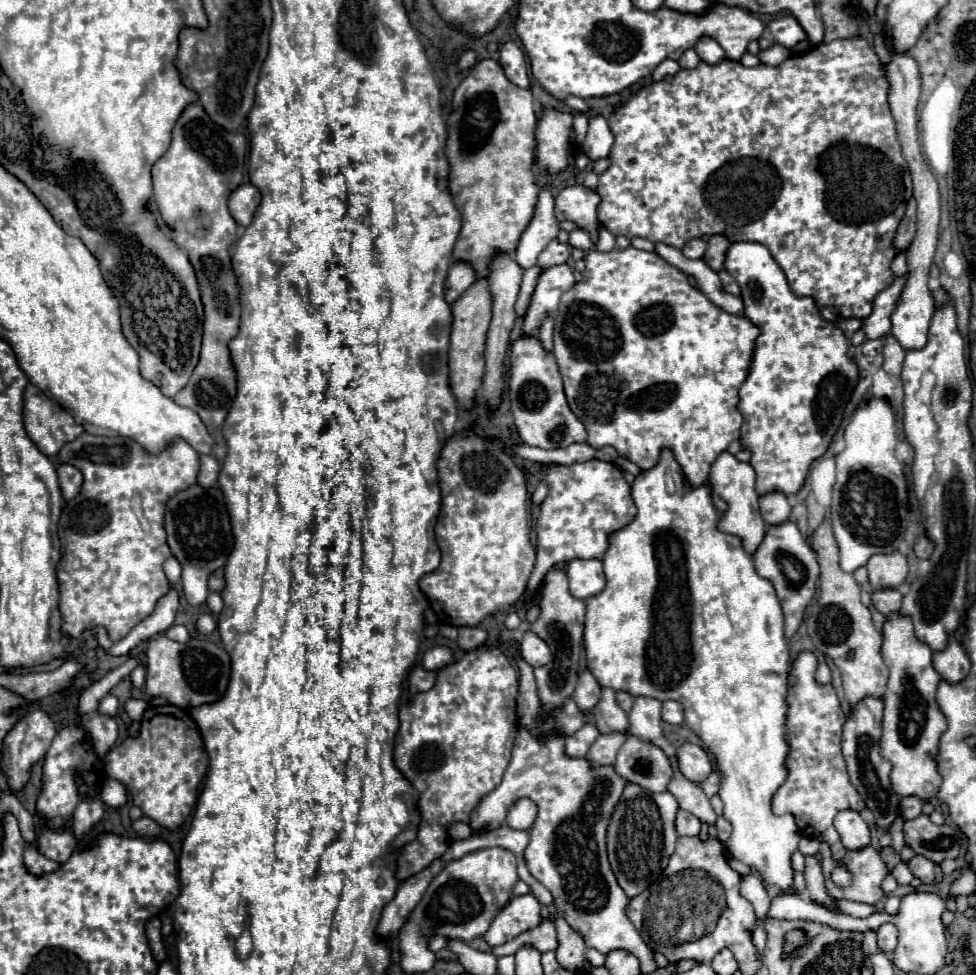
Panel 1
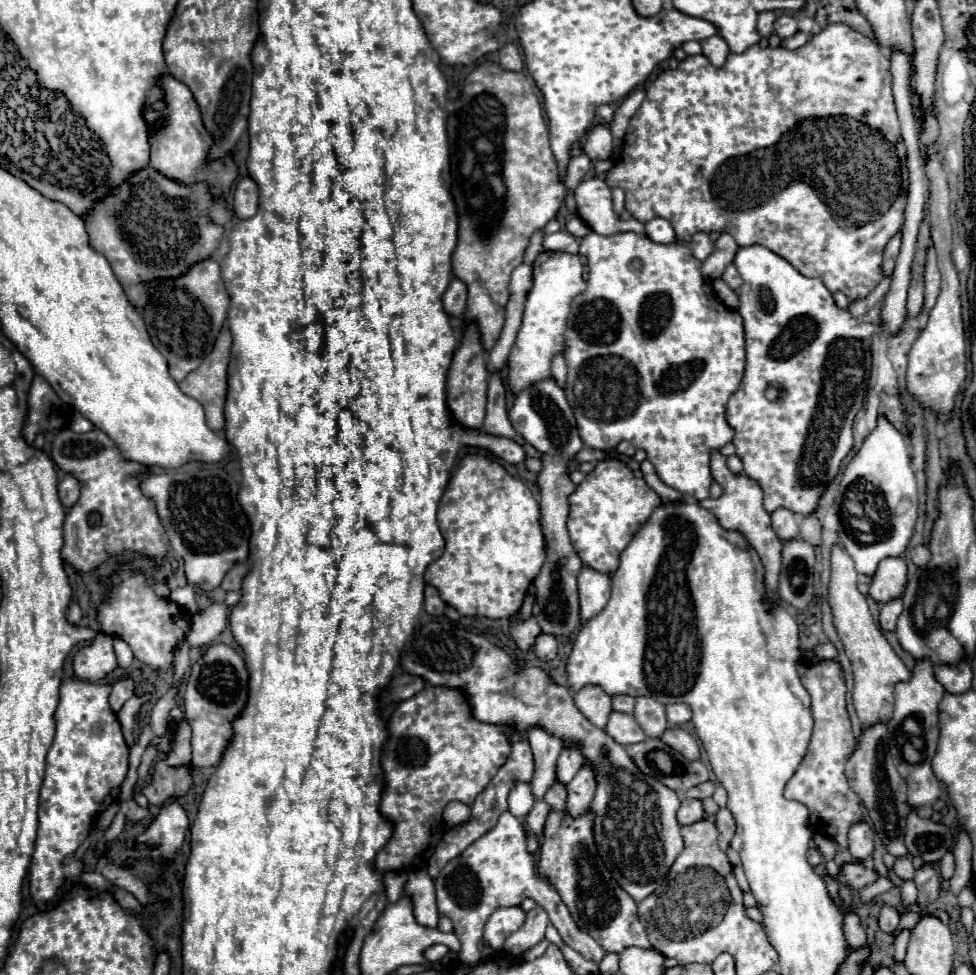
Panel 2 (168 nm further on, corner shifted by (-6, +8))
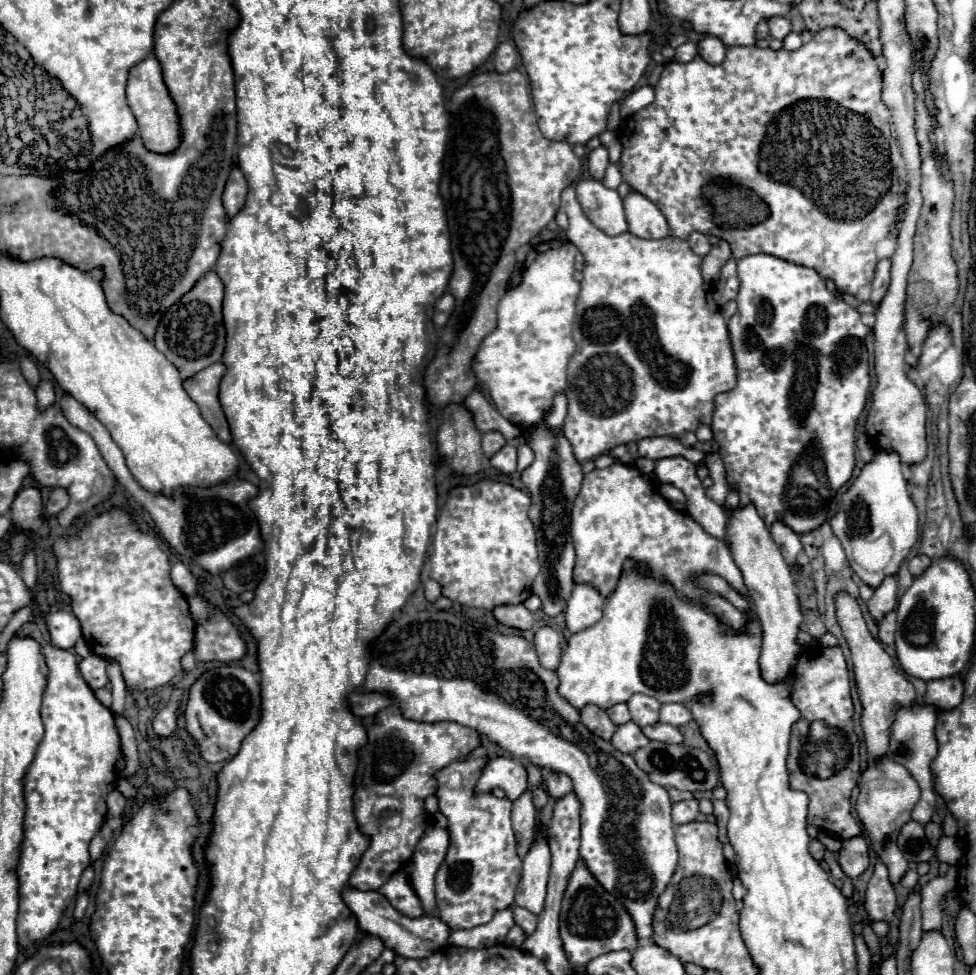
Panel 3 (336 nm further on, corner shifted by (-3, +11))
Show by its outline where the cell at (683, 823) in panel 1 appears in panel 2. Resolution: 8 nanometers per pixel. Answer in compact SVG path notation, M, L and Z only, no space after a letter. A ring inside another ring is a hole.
M684 799L682 807L678 809L678 823L680 825L692 825L700 819L704 819L702 801L700 799Z

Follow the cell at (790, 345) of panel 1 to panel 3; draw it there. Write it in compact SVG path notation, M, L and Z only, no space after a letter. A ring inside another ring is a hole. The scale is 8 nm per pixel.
M753 254L737 262L737 272L741 280L739 296L737 296L737 312L727 324L731 346L733 346L733 356L735 356L735 368L737 368L737 386L729 392L717 394L713 400L715 402L713 420L711 420L713 438L719 444L719 456L727 472L727 484L729 488L739 492L741 508L747 504L753 504L767 526L779 520L787 524L795 534L807 534L827 522L827 514L829 514L827 504L835 498L839 488L851 480L851 474L855 468L855 456L853 456L855 454L855 426L867 404L867 392L871 384L867 350L865 350L865 336L869 332L869 326L863 324L861 314L853 306L845 304L841 298L837 298L835 294L827 290L825 280L813 268L791 264L787 260L767 256L767 254Z

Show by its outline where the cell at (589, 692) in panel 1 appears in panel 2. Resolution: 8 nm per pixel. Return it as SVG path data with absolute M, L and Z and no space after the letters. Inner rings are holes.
M586 685L580 691L574 693L574 705L578 707L578 711L596 727L604 729L608 715L612 711L612 699L610 695L596 687L596 685Z

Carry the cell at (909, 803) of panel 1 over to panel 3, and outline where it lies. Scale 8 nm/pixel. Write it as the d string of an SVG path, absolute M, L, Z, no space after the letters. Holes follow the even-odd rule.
M929 822L929 824L925 826L925 836L927 836L927 840L929 840L931 848L935 848L935 846L937 846L937 842L939 842L939 838L941 838L941 828L939 828L939 824Z

